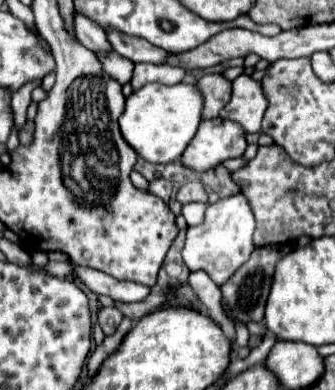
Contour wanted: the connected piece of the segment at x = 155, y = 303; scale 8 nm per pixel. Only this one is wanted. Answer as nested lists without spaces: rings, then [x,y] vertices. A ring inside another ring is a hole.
[[[183,228],[177,234],[177,238],[175,238],[175,242],[173,242],[173,246],[171,246],[171,250],[169,250],[161,270],[159,270],[159,280],[151,288],[151,294],[143,302],[139,302],[139,304],[117,304],[117,308],[123,312],[125,318],[139,320],[145,314],[161,308],[167,302],[167,296],[175,288],[183,286],[189,280],[191,270],[185,268],[185,262],[181,260],[181,248],[183,248],[183,242],[185,242],[185,232],[187,232],[187,228]]]

